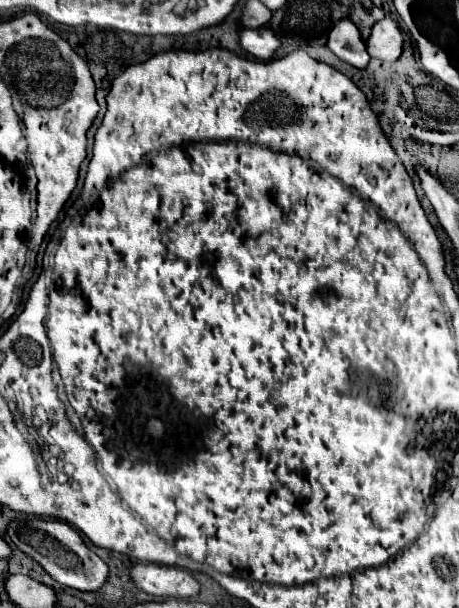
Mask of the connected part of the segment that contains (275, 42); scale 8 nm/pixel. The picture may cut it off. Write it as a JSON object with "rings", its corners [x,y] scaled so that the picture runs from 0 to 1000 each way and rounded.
{"rings":[[[582,41],[560,44],[560,48],[525,48],[521,51],[521,64],[525,64],[529,81],[542,84],[551,94],[569,97],[569,100],[573,97],[590,97],[595,87],[612,74],[603,54]]]}

